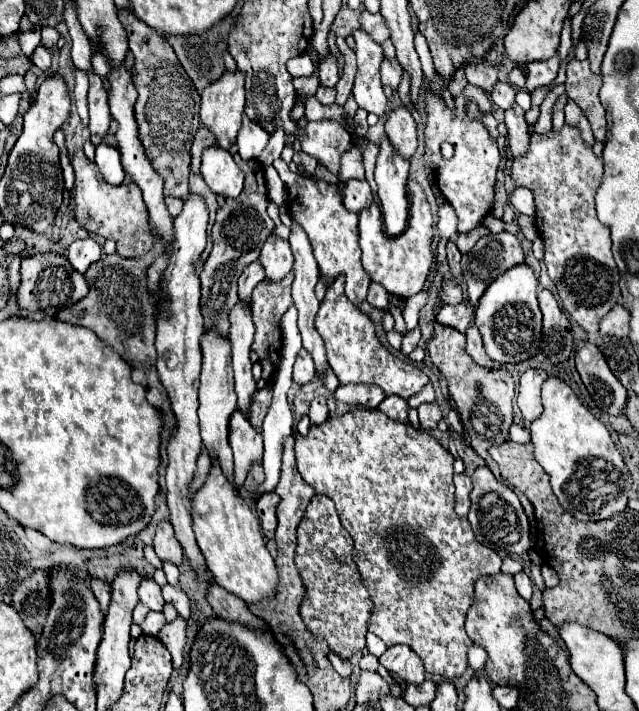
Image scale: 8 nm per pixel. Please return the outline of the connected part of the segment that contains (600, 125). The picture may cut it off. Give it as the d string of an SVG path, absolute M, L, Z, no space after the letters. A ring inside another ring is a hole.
M572 59L568 63L566 83L564 83L566 95L582 107L588 121L592 123L594 137L604 143L604 139L606 139L606 109L602 107L602 103L598 99L598 91L602 83L600 75L592 75L588 61Z

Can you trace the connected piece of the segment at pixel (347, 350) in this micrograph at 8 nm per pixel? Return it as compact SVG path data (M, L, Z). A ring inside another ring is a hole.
M338 275L328 285L326 297L320 303L314 325L316 325L316 331L320 333L320 337L324 339L328 363L342 385L346 385L346 383L374 383L386 395L400 395L402 399L408 399L428 383L428 375L422 369L418 369L410 363L404 363L402 359L390 355L386 351L386 347L380 345L380 341L374 333L374 323L364 313L360 313L352 301L346 299L344 275Z

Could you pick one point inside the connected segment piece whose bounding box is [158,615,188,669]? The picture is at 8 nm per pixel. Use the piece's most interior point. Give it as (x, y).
(173, 635)

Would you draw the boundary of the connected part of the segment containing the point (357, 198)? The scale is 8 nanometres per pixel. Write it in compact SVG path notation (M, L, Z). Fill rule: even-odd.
M348 179L344 183L344 207L348 211L360 213L364 207L368 207L368 203L374 199L370 185L366 179Z

